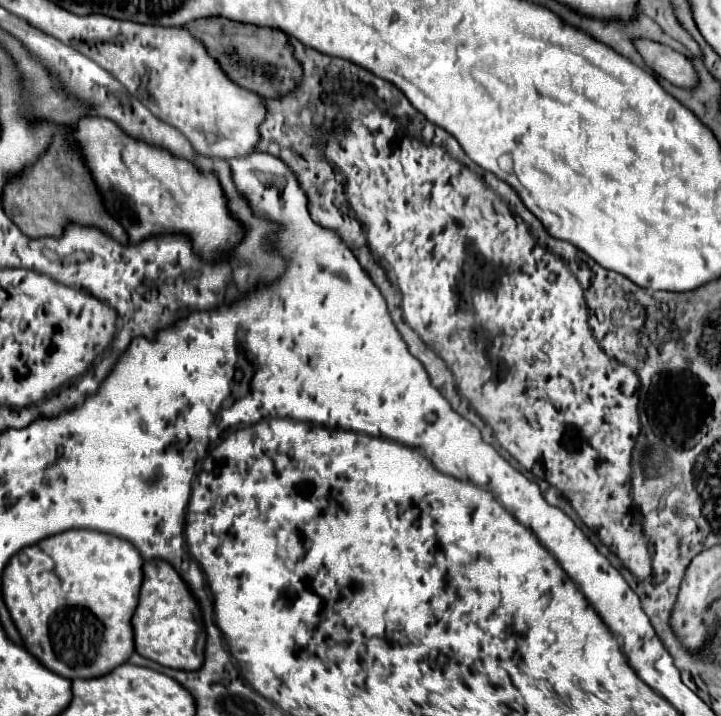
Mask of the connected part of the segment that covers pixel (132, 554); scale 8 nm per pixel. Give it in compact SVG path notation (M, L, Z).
M70 529L16 553L4 569L4 601L32 655L66 679L92 679L124 665L134 647L132 615L144 559L126 539Z

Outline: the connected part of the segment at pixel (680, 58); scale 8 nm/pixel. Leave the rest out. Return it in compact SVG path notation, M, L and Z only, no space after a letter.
M648 39L636 41L636 49L644 57L646 65L652 67L656 71L656 75L668 79L672 85L676 85L680 89L698 87L698 83L700 83L698 73L686 55L682 55L666 45L648 41Z

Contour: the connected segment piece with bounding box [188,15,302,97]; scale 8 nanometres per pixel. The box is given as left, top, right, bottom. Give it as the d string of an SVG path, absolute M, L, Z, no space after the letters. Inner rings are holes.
M218 15L196 19L188 29L206 43L210 55L228 71L228 77L234 83L240 83L240 87L246 87L260 97L280 97L288 91L284 81L300 81L302 77L302 69L292 55L292 45L280 29L240 23Z

